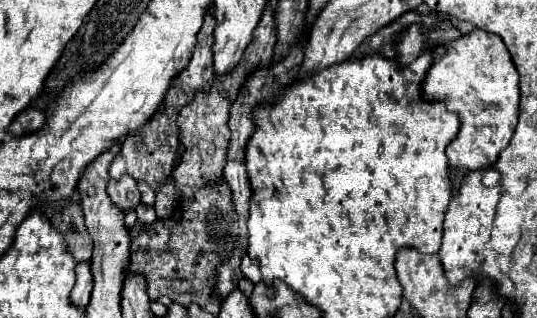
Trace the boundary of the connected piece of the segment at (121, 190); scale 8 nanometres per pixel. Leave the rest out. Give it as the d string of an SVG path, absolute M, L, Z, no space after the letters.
M123 176L119 182L111 180L107 186L107 192L111 196L111 202L119 208L119 210L135 210L141 202L141 194L137 188L137 182L131 176Z

